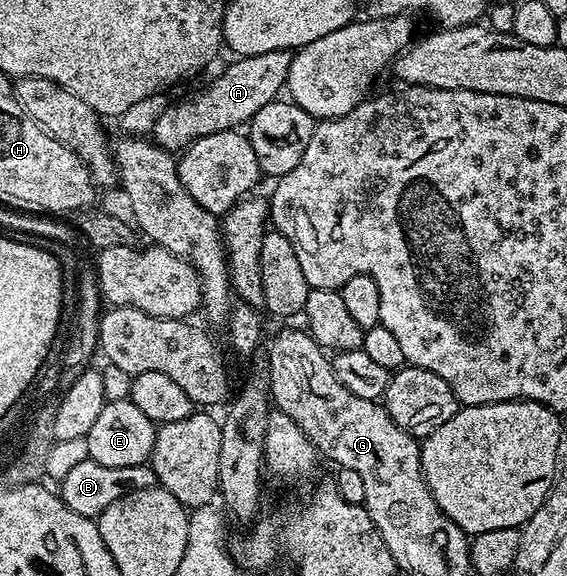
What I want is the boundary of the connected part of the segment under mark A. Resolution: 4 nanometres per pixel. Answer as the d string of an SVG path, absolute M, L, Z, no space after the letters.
M275 50L262 52L249 58L240 56L232 62L209 86L201 88L197 94L168 106L156 118L151 137L156 145L173 152L183 151L202 136L214 132L226 132L243 127L252 121L258 108L277 101L288 84L288 73L293 51Z

